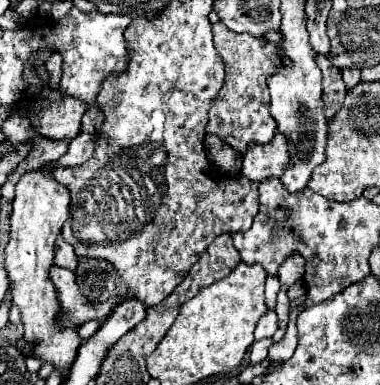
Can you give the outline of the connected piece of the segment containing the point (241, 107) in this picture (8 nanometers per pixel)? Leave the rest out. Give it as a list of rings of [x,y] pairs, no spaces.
[[[221,21],[213,25],[213,43],[225,61],[225,85],[209,111],[207,133],[221,137],[237,153],[245,153],[251,141],[267,143],[277,131],[277,123],[269,113],[267,89],[267,77],[273,75],[277,63],[277,47],[261,37],[251,37],[247,33],[235,35],[233,31],[227,31]]]

